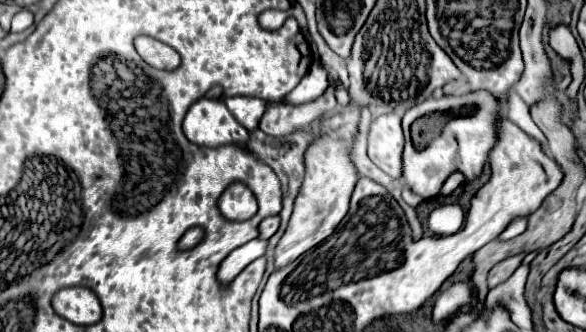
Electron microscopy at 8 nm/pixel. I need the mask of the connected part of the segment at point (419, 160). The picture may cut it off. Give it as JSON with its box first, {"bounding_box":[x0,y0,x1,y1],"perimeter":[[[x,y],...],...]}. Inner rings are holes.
{"bounding_box":[403,91,501,199],"perimeter":[[[473,91],[473,93],[465,93],[465,95],[443,95],[443,97],[429,97],[423,103],[411,107],[405,117],[403,117],[403,134],[405,138],[405,146],[403,151],[403,175],[405,175],[405,183],[407,187],[421,195],[423,199],[435,197],[439,195],[445,179],[453,173],[453,171],[461,171],[465,175],[467,181],[473,181],[481,175],[485,163],[489,161],[489,153],[497,143],[497,123],[501,119],[501,103],[489,93],[489,91]],[[463,105],[477,105],[477,113],[469,115],[469,117],[455,117],[451,119],[445,127],[443,133],[425,149],[417,151],[413,147],[411,141],[411,123],[427,113],[433,111],[453,111],[457,107]]]}

